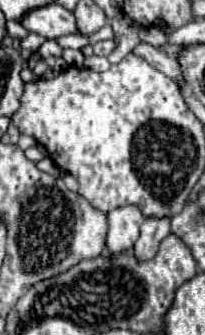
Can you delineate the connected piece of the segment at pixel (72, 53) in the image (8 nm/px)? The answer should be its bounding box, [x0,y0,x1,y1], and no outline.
[63,49,84,68]

